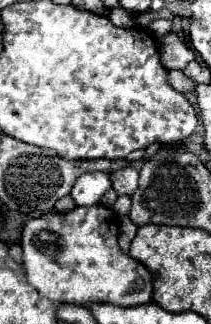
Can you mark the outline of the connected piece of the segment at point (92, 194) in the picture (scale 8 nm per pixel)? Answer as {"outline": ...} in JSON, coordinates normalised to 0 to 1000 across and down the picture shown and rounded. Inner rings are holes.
{"outline":[[[408,531],[360,549],[332,605],[360,623],[360,636],[436,636],[464,630],[483,599],[521,580],[531,568],[502,531]]]}

